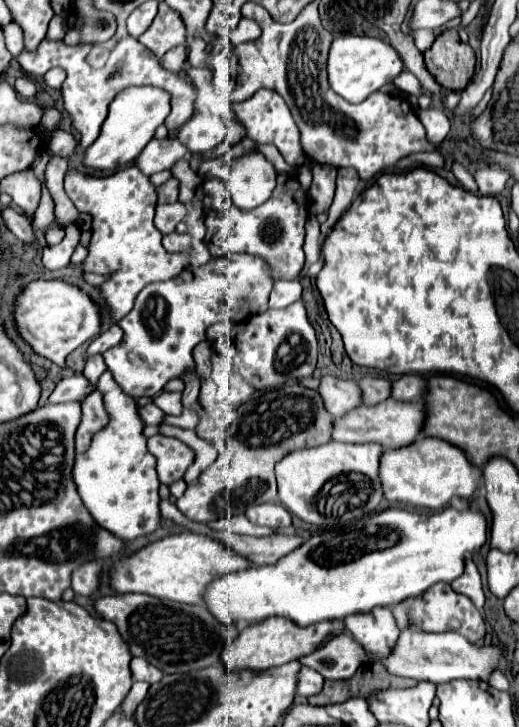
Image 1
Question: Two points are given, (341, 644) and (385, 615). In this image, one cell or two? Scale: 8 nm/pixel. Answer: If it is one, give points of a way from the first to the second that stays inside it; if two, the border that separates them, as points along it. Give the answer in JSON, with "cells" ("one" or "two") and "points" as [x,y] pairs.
{"cells":"two","points":[[346,631],[352,634],[352,637],[364,647],[365,652],[369,654],[371,659]]}

